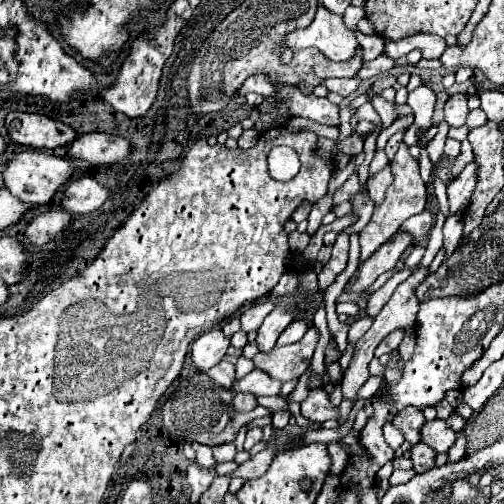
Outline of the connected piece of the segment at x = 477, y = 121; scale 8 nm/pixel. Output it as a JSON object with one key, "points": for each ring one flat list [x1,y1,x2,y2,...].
{"points":[[478,108,478,110,472,110,470,114,468,114,468,120,466,120,466,124,468,124,468,128,476,128,476,126,484,126,488,122,488,116]]}

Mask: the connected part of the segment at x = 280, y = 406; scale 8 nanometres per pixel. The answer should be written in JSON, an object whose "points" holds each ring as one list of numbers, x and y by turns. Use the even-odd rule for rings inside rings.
{"points":[[262,396,262,398,258,398,258,404,268,408,272,414,278,410,286,410,286,400,280,396]]}

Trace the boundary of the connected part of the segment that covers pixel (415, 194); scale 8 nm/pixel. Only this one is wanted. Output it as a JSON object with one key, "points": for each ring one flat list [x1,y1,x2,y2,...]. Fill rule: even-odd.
{"points":[[400,144,400,150,396,152,396,156,394,156,394,160,390,162,390,166,392,166,394,182,392,182,390,188,386,190,384,202,374,208,372,220,370,220,370,222,366,224,366,228,362,228,362,232,360,232,360,246,362,246,360,262,366,260,372,252,376,252,376,248,380,248,390,236,394,236,394,234,398,232,398,228,402,226,404,220,408,220,408,218,414,216,414,214,420,214,420,212,424,210,424,204,426,204,426,184,424,184,422,178,420,178,418,160,408,154,408,146,406,146,406,144]]}

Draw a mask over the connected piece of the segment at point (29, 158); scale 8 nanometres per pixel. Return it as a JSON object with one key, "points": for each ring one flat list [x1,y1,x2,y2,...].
{"points":[[22,152,22,154,16,154,14,160,10,160,2,174,4,174,4,180,6,180,6,188,22,198,24,202,30,202,30,204,48,204,54,194,58,192,58,188,70,180,70,176,76,172,76,164,68,158,62,158,62,156,54,156,50,152]]}

